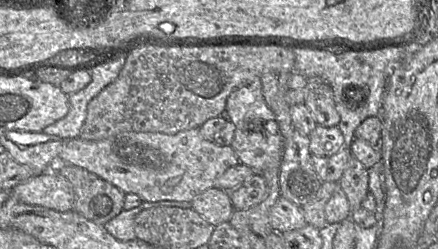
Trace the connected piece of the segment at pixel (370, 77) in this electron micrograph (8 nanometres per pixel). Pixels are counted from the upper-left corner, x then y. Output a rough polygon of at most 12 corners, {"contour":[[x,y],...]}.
{"contour":[[413,46],[293,51],[296,72],[330,84],[345,146],[381,114],[388,77]]}

